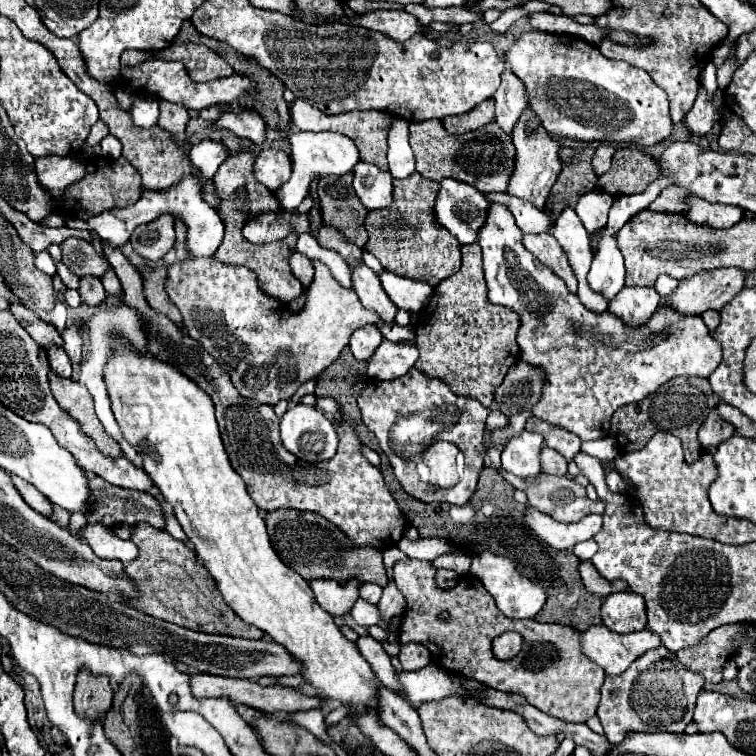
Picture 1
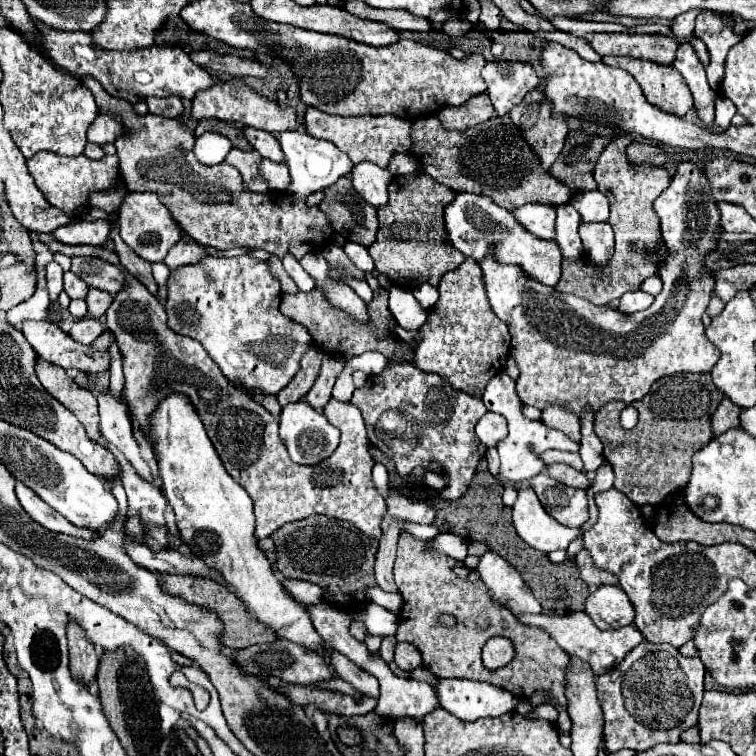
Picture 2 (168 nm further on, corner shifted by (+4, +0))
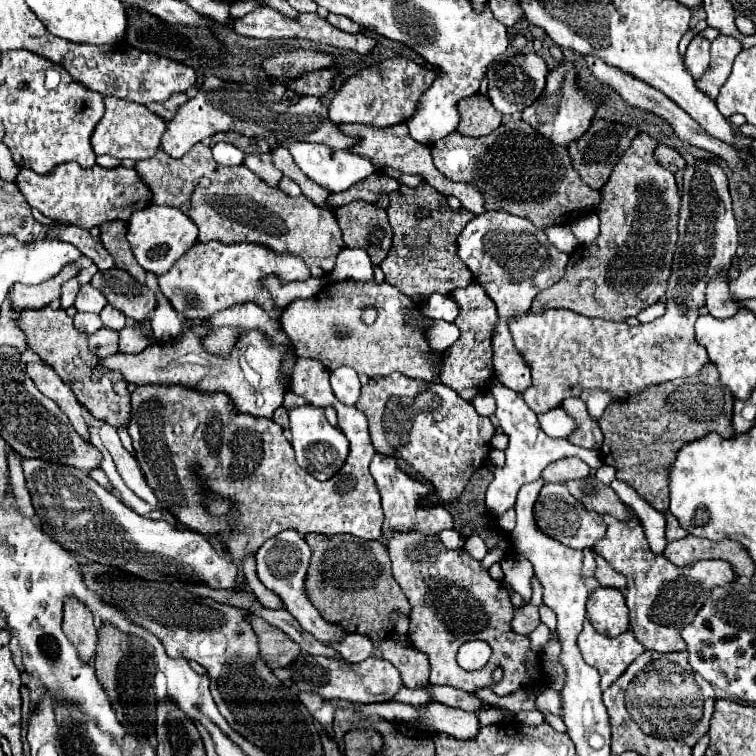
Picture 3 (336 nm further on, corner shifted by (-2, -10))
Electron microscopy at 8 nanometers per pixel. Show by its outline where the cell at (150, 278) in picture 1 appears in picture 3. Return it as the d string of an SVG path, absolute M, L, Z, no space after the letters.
M112 220L102 224L102 236L100 236L104 248L112 254L118 268L126 268L128 274L132 274L140 284L146 284L146 270L132 258L132 250L126 240L126 222Z

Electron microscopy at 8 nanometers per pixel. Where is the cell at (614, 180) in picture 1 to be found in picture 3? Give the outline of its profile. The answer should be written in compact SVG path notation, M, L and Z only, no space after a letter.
M658 144L654 150L654 158L656 158L656 162L660 162L660 166L664 166L666 170L672 170L672 172L680 172L686 168L684 156L674 146L668 146L668 144Z

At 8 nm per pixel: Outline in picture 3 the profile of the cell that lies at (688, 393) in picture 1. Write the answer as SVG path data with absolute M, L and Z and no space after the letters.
M708 364L694 376L648 386L628 402L610 402L598 422L604 434L600 456L606 458L602 458L602 462L616 468L616 480L626 482L638 490L648 504L666 512L668 474L678 450L712 432L722 438L732 438L732 402L734 396L720 384L714 364Z

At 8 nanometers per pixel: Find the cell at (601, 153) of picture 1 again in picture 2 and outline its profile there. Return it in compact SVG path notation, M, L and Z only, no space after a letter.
M624 134L612 140L604 152L600 154L594 180L598 190L610 202L610 218L606 220L614 230L614 256L604 268L594 268L594 264L582 256L580 262L576 260L562 260L562 278L554 286L558 292L574 294L580 298L590 300L592 304L610 304L612 300L620 300L622 294L640 290L640 284L658 272L658 262L654 252L660 248L660 220L654 212L654 200L668 188L670 172L660 166L636 166L626 158L626 148L632 144L632 136Z

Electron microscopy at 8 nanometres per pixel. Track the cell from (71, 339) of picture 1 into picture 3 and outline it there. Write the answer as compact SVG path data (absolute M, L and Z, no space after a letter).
M108 328L96 330L94 334L88 336L88 348L100 358L116 354L118 352L118 332L108 330Z

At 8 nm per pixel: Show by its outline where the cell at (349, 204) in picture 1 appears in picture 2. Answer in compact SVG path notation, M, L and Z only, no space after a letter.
M346 176L330 188L324 188L324 194L320 210L330 218L336 228L334 232L368 248L376 240L378 232L376 208L354 192L352 180Z

